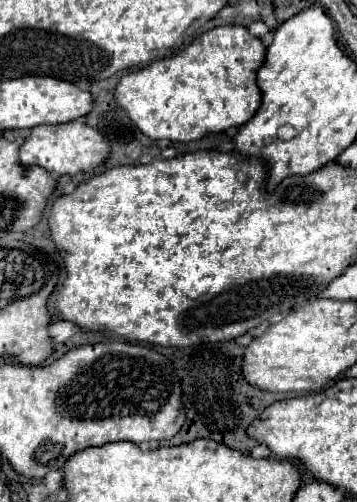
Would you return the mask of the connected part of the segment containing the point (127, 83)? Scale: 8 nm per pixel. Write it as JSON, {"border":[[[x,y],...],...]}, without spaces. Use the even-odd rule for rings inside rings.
{"border":[[[216,26],[196,36],[182,52],[126,74],[116,88],[116,100],[134,124],[154,140],[200,140],[206,134],[242,126],[256,114],[262,102],[256,72],[264,58],[264,42],[252,36],[246,26]]]}

